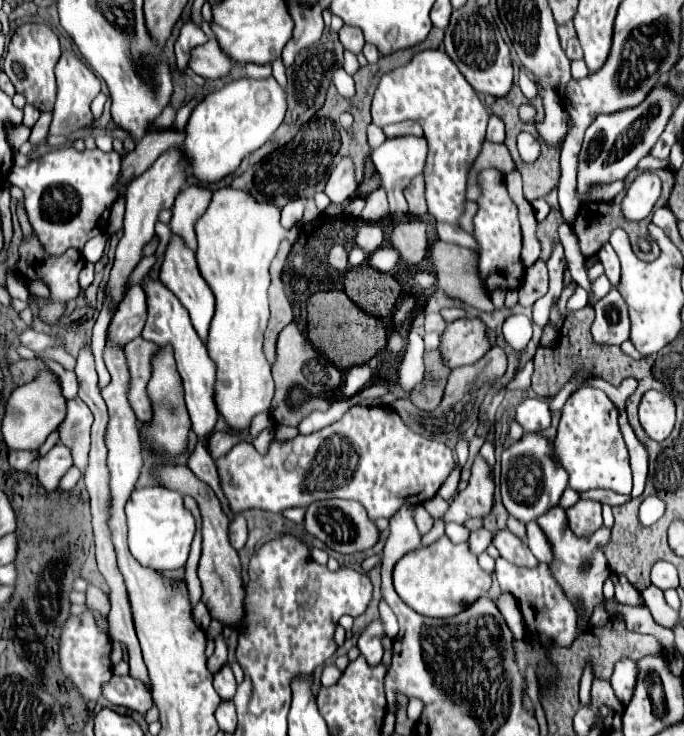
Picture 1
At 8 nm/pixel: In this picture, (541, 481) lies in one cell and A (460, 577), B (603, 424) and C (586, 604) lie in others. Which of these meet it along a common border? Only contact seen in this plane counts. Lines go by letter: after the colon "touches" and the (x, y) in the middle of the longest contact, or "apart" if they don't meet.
A: apart
B: touches (559, 464)
C: touches (547, 509)

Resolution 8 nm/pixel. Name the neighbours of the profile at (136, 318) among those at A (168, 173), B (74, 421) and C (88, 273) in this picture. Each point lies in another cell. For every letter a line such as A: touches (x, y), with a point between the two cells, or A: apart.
A: touches (121, 301)
B: apart
C: apart

